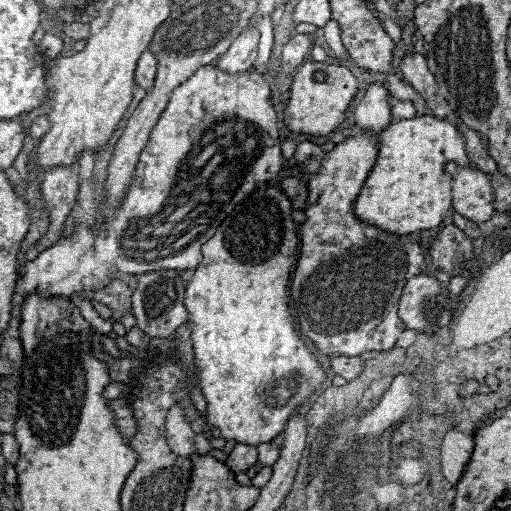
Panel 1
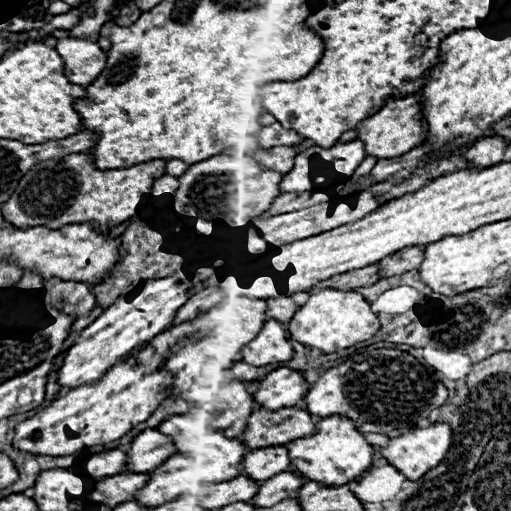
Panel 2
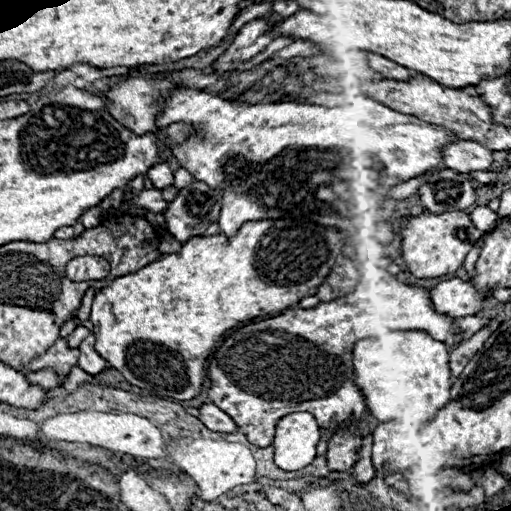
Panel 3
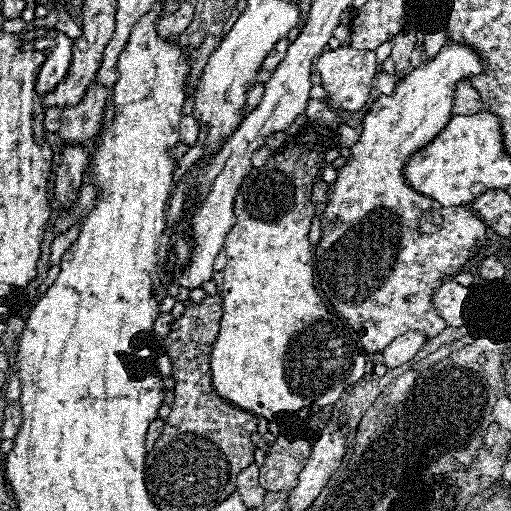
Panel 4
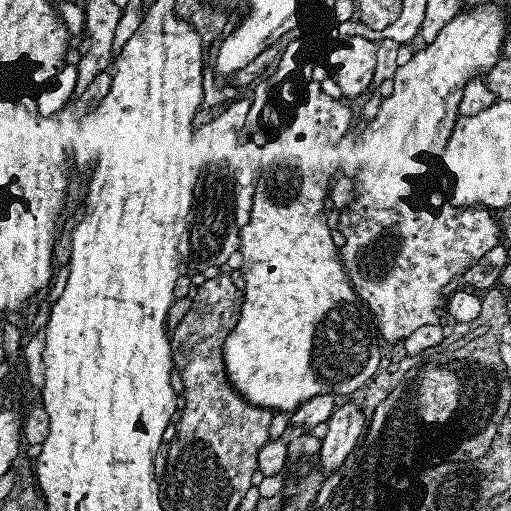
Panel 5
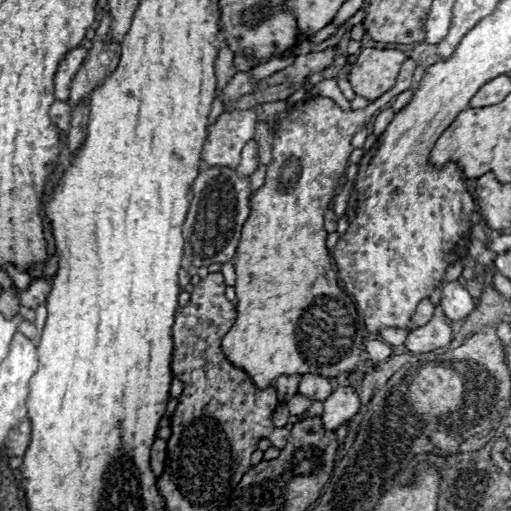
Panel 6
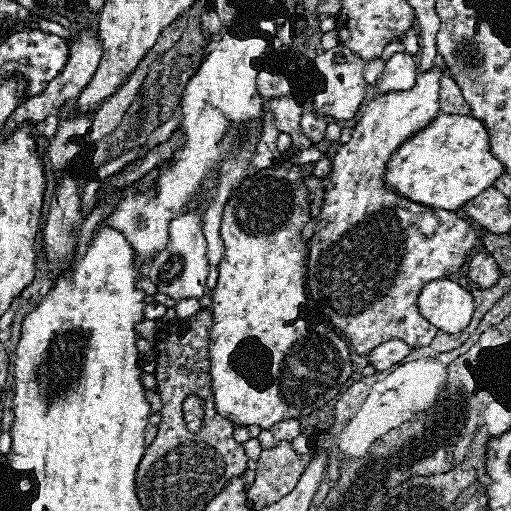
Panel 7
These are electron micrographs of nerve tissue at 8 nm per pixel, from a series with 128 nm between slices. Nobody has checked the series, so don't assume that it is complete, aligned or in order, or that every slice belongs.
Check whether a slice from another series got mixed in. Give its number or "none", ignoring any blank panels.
2

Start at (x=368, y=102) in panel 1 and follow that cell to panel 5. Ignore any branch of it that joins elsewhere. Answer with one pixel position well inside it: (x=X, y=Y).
(x=414, y=6)

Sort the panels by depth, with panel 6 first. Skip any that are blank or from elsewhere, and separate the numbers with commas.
6, 5, 4, 7, 3, 1

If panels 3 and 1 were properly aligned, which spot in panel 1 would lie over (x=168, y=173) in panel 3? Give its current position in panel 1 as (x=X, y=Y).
(x=125, y=299)

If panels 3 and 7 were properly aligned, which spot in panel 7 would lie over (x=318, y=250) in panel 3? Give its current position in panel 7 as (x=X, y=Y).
(x=272, y=194)

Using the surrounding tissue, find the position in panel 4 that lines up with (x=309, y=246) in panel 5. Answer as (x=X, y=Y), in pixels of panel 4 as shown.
(x=295, y=249)

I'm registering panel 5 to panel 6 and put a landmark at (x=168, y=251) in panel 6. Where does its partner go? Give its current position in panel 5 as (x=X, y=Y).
(x=175, y=246)

